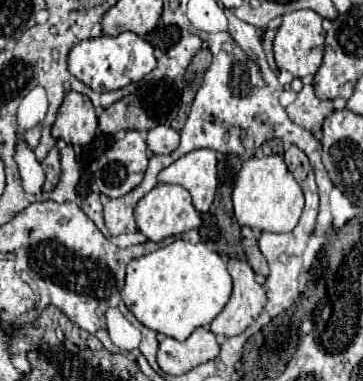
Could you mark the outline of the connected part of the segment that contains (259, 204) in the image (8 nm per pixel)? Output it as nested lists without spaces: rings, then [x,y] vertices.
[[[255,155],[243,161],[235,189],[232,191],[232,203],[234,218],[239,225],[271,233],[287,233],[295,229],[305,199],[299,183],[287,171],[287,165],[281,155]]]

